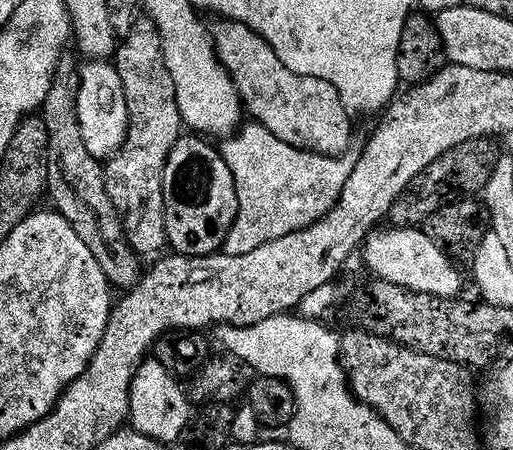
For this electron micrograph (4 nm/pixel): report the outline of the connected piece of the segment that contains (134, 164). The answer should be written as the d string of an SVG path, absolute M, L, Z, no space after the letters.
M142 18L139 22L135 22L135 30L131 30L131 34L120 41L115 53L115 67L119 78L123 78L123 90L129 111L129 133L121 151L104 165L105 185L115 202L117 211L121 214L125 226L125 237L129 239L129 245L142 258L153 255L156 257L164 253L167 248L163 178L167 158L175 142L183 135L183 121L179 114L179 102L175 98L175 82L171 82L171 70L167 68L167 62L163 56L163 42L153 20Z

